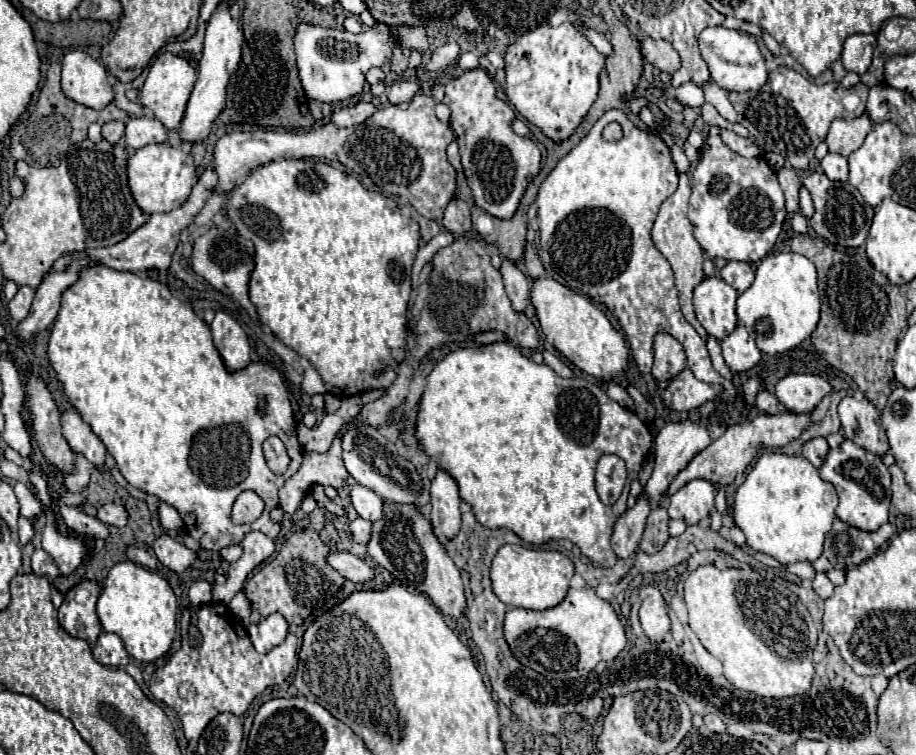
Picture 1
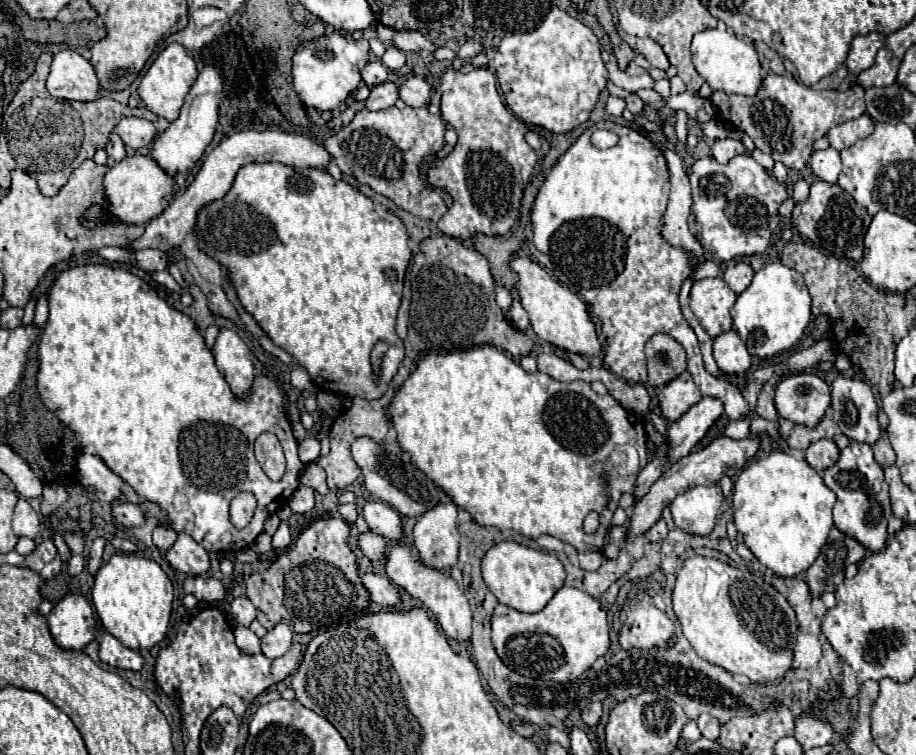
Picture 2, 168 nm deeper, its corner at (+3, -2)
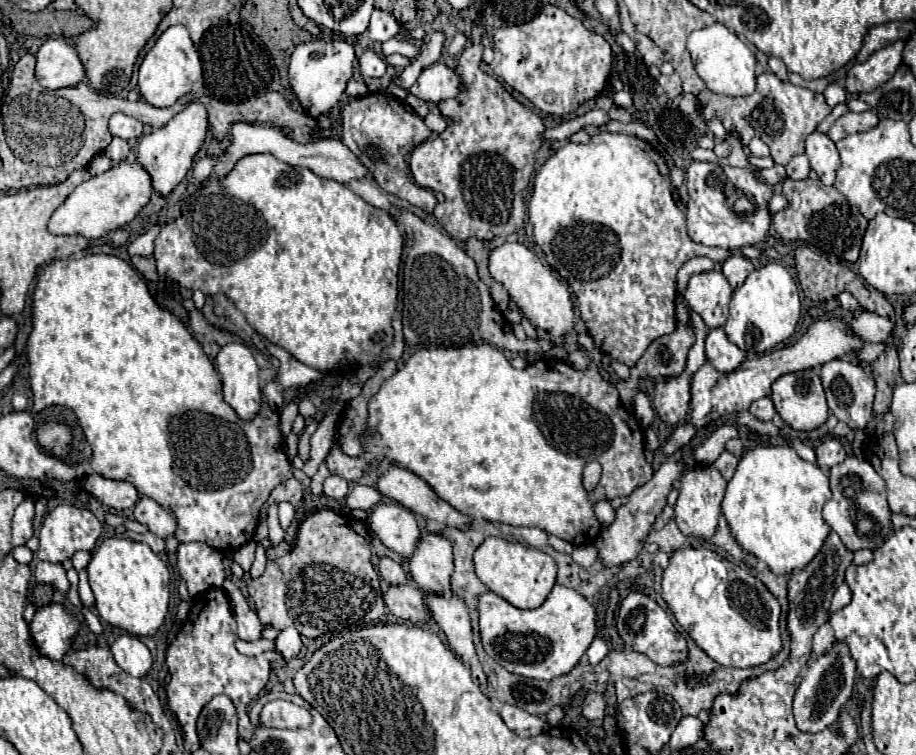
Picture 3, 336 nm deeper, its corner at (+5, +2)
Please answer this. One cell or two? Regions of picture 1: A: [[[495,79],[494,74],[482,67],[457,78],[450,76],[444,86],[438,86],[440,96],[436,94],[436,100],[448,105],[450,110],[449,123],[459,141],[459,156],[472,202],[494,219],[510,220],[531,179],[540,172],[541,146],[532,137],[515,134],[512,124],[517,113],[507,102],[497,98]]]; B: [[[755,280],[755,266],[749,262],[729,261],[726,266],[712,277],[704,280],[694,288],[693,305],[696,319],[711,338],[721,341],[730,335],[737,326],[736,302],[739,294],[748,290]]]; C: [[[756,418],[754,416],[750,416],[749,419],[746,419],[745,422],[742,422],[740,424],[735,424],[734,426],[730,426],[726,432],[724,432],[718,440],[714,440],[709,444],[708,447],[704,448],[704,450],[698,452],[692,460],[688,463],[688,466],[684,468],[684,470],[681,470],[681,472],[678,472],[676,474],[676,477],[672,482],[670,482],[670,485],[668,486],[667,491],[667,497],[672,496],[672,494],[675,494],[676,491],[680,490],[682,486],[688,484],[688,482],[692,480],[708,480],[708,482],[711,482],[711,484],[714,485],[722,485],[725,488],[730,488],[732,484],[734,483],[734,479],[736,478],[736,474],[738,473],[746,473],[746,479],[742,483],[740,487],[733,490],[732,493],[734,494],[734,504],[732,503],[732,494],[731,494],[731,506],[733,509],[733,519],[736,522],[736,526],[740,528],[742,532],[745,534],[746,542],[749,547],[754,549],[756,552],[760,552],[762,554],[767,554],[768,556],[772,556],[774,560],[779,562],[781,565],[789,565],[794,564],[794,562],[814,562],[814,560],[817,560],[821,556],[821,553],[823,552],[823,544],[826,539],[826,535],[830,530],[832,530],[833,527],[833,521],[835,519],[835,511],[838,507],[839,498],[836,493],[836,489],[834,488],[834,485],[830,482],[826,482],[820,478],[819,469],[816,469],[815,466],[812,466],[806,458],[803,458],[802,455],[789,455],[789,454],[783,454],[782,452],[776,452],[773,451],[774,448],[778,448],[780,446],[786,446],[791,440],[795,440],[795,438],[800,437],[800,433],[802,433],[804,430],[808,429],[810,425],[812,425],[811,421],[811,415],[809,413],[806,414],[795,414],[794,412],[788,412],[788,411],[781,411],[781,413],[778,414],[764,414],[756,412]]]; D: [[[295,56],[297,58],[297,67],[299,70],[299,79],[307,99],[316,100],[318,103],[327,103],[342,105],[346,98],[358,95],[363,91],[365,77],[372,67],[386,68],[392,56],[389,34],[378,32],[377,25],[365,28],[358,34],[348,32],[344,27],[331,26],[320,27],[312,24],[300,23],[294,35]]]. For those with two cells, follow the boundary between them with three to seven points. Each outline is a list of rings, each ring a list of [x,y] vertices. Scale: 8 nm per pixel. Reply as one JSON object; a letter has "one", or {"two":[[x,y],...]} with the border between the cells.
{"A":"one","B":{"two":[[718,273],[728,283],[739,293]]},"C":{"two":[[772,450],[763,450],[747,468],[747,472]]},"D":"one"}

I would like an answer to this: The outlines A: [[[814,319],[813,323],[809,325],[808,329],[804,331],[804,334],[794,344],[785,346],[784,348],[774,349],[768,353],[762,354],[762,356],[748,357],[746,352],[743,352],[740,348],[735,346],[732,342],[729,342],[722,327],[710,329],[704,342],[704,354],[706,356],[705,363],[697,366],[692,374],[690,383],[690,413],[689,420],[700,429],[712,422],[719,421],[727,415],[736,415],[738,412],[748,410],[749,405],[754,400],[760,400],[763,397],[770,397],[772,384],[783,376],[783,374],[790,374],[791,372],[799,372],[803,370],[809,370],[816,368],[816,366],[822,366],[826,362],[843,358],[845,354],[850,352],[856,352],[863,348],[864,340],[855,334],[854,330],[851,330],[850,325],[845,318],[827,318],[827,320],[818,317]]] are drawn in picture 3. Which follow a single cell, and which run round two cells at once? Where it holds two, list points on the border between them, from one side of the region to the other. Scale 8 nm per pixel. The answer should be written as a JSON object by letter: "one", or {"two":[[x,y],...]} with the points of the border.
{"A":{"two":[[748,357],[734,369],[725,372],[719,371],[706,361]]}}

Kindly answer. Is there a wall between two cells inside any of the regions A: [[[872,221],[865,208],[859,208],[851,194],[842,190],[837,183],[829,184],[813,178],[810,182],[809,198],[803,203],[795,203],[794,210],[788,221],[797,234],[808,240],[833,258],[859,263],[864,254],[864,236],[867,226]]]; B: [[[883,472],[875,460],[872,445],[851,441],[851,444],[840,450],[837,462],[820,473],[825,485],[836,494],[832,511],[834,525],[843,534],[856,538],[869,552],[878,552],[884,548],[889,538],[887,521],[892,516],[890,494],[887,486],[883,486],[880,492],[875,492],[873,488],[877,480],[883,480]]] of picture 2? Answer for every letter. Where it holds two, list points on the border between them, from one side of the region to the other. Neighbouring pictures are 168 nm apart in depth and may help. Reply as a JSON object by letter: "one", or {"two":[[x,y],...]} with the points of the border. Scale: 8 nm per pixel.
{"A":"one","B":"one"}

